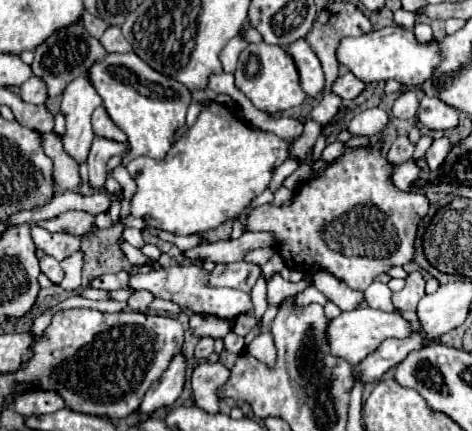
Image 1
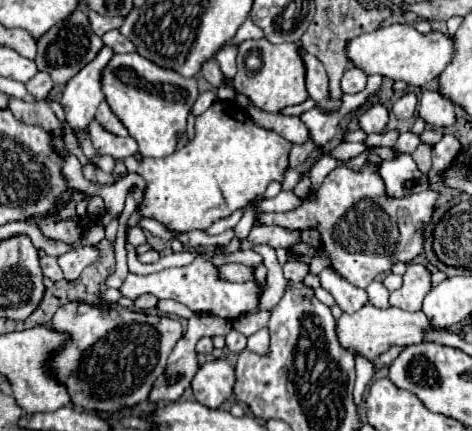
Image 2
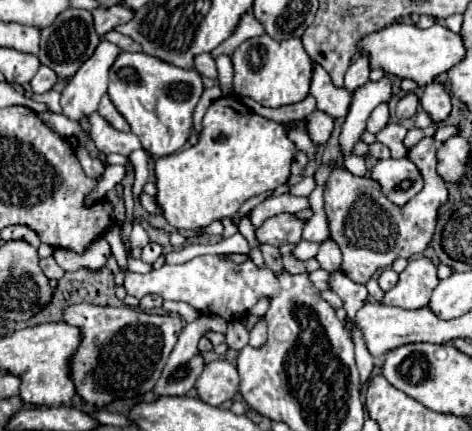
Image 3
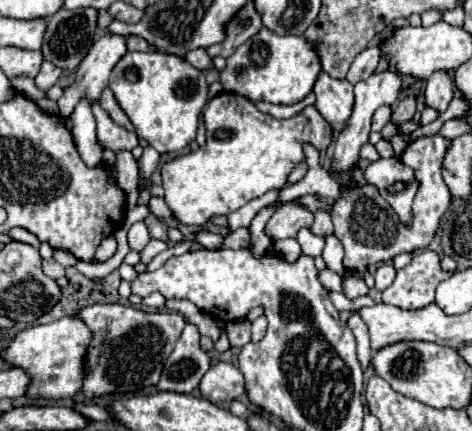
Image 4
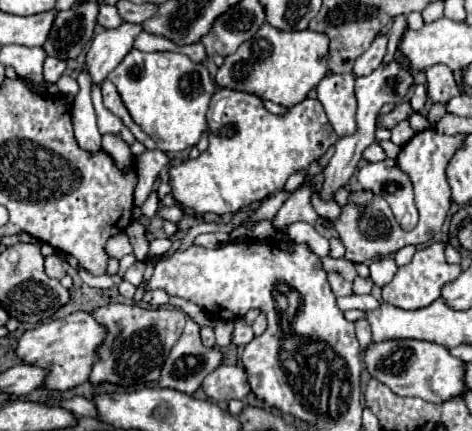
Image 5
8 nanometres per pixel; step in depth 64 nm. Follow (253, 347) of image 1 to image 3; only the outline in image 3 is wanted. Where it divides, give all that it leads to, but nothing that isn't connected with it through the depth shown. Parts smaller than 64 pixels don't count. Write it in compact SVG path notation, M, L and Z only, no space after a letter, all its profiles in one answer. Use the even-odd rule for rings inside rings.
M260 318L260 320L256 322L256 326L250 330L250 346L258 348L258 346L262 346L264 342L266 342L266 320Z

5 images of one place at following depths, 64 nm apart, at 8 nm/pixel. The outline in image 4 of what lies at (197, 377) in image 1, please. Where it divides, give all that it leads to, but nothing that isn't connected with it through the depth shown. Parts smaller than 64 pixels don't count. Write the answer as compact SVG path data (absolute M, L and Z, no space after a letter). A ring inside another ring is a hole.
M218 362L204 374L204 378L200 382L200 392L206 400L210 400L214 404L232 402L246 392L244 376L238 370L238 366Z

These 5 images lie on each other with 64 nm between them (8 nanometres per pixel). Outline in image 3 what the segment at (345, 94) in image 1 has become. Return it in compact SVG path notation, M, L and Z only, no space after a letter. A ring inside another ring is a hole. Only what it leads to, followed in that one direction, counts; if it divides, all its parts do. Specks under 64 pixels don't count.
M356 56L346 72L344 86L348 90L356 90L358 86L368 82L368 76L370 76L370 56Z

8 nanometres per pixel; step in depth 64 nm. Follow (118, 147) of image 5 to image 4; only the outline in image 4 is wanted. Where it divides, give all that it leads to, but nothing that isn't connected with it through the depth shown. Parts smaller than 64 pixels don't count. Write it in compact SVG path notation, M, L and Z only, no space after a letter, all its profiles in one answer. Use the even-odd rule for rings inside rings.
M114 152L114 154L116 154L114 168L118 170L118 184L122 186L122 190L128 196L128 208L134 208L136 200L138 200L138 190L136 190L138 164L136 164L132 152Z

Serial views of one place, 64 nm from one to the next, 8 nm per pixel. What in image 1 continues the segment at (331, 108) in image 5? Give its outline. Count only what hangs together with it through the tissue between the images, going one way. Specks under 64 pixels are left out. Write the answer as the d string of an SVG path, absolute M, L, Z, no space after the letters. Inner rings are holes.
M298 40L290 46L286 46L286 52L296 62L296 68L300 72L302 90L308 96L316 98L324 90L324 70L320 66L318 56L312 52L312 48L306 44L306 40Z

